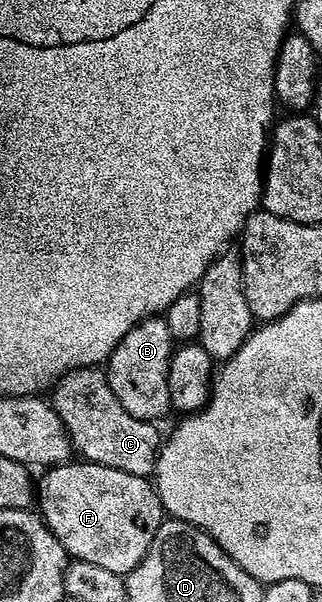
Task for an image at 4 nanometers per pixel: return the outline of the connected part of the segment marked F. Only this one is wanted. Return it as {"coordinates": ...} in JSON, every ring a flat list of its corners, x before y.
{"coordinates":[[69,460,62,466,53,466,47,471,48,474,44,479,38,482,38,507,39,513,42,515,44,523,54,532,54,536,58,536,58,540,64,545,64,550,77,562,89,562,90,564,98,564,98,568,106,568,115,574,127,576,135,566,146,556,146,552,150,548,150,544,154,540,154,536,158,532,161,522,165,521,164,505,160,502,160,497,156,494,155,485,149,479,142,476,130,476,130,472,118,472,118,468,106,468,97,462,85,462,83,460]]}

